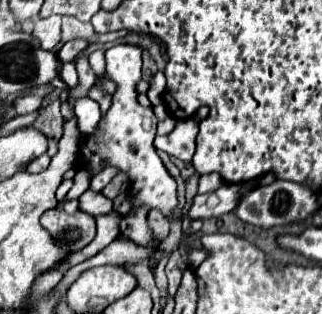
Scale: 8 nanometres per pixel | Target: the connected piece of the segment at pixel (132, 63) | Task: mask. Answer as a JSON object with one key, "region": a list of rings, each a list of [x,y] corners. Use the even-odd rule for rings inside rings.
{"region":[[[117,44],[105,52],[105,76],[117,84],[113,94],[111,106],[97,124],[95,134],[83,134],[79,142],[79,158],[83,168],[95,176],[105,166],[117,166],[123,170],[131,180],[131,194],[133,194],[133,210],[147,206],[149,210],[161,210],[169,222],[175,222],[181,216],[175,216],[175,208],[179,208],[177,198],[177,182],[167,172],[159,154],[153,146],[157,120],[151,108],[143,108],[137,102],[137,84],[141,80],[141,48],[131,44]]]}

